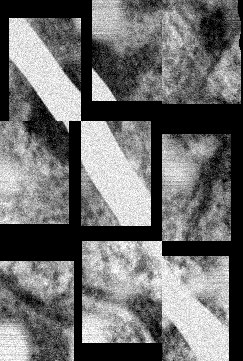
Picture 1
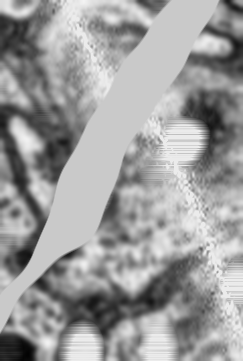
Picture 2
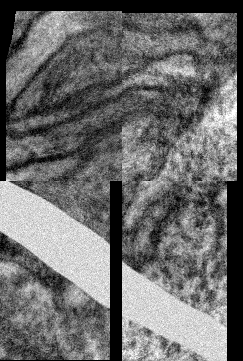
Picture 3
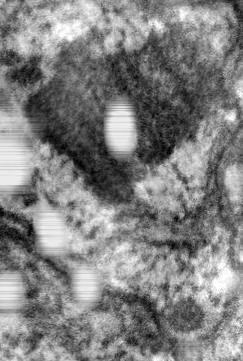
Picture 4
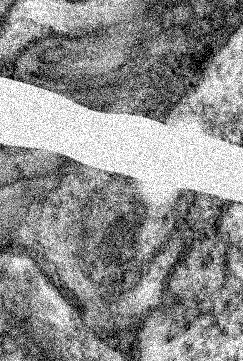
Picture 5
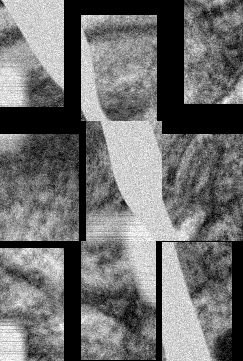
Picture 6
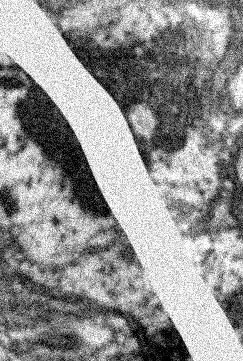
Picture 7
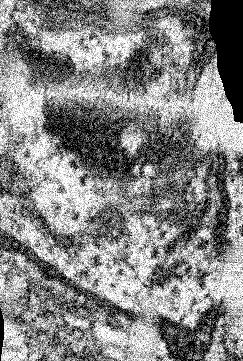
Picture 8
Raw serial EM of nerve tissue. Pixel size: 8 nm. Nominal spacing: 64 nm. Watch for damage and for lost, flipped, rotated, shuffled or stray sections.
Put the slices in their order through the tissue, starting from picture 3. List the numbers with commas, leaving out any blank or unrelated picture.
3, 5, 6, 2, 1, 8, 7, 4

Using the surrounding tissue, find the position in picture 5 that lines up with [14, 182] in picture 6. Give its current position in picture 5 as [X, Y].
[27, 182]

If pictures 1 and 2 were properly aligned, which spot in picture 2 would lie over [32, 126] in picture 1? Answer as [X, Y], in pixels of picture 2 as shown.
[203, 164]

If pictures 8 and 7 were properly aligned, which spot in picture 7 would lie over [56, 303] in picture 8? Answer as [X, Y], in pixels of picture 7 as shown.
[19, 315]

